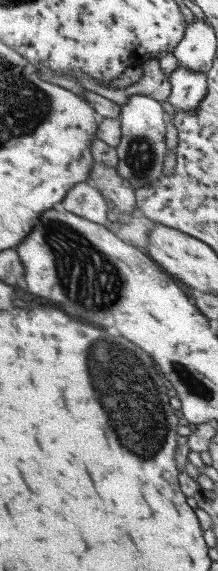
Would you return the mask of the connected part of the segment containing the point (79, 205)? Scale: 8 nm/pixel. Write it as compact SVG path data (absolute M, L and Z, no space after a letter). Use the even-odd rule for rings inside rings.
M88 181L71 186L58 207L95 224L105 225L107 223L105 216L107 216L108 209L105 207L105 202L96 188Z

